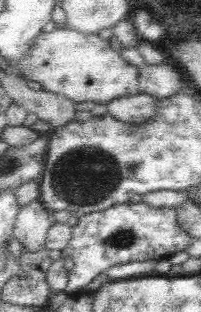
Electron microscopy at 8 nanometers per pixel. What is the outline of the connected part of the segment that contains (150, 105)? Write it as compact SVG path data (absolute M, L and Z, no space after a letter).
M146 93L118 96L108 100L107 108L107 112L122 122L142 124L148 118L152 118L152 114L156 114L156 99Z

